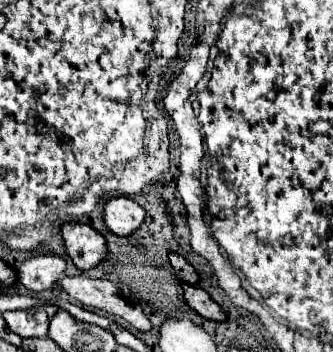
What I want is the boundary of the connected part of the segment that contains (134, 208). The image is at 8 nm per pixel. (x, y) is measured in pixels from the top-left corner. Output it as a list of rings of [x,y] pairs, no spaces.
[[[126,196],[110,198],[104,204],[102,220],[106,228],[116,236],[130,236],[136,228],[140,228],[144,218],[146,218],[146,210],[138,202]]]

